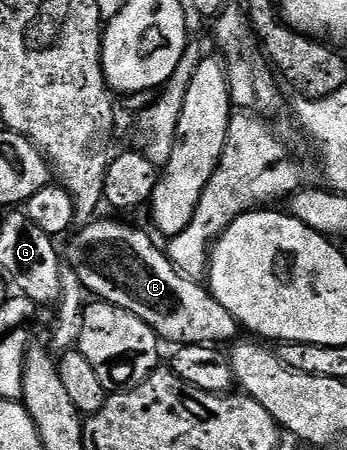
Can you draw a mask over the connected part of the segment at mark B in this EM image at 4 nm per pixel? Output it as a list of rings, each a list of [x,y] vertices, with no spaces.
[[[93,220],[82,225],[81,231],[78,229],[72,235],[74,238],[69,246],[69,258],[67,254],[68,265],[77,273],[86,291],[94,299],[110,302],[112,306],[118,306],[139,316],[139,320],[146,322],[157,333],[158,339],[166,343],[169,341],[173,342],[172,344],[184,343],[186,346],[199,346],[229,341],[232,343],[238,337],[236,334],[239,333],[239,327],[231,314],[213,298],[201,282],[193,282],[190,278],[183,277],[173,267],[173,261],[170,260],[168,253],[162,247],[160,250],[153,243],[152,233],[144,234],[143,231],[135,230],[123,222],[97,221]]]

